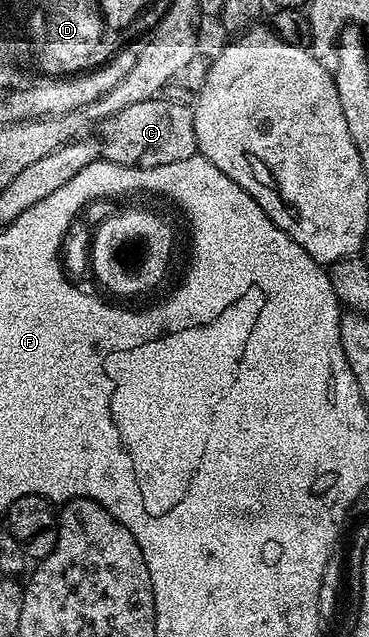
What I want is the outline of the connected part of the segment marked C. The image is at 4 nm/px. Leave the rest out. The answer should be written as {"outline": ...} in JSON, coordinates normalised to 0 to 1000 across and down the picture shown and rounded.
{"outline":[[[420,152],[377,159],[369,165],[347,165],[347,171],[325,171],[325,177],[276,188],[274,217],[282,220],[295,254],[339,262],[431,262],[507,250],[534,239],[523,173],[507,163],[501,168],[493,162],[439,154]]]}

